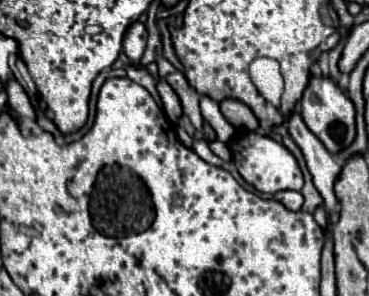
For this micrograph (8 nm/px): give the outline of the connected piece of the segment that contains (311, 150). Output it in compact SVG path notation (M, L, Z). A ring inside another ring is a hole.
M292 113L292 117L288 119L288 131L306 159L314 187L324 199L324 209L330 213L338 205L334 183L338 181L342 167L332 159L332 155L326 151L322 141L304 125L298 113Z

